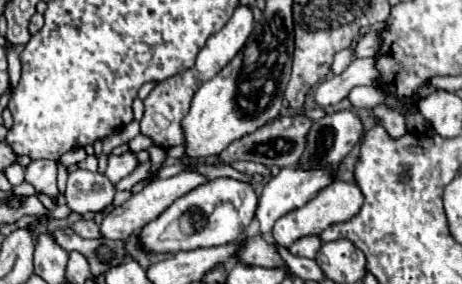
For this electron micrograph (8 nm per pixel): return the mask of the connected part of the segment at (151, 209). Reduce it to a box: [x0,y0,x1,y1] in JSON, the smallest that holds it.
[100,171,206,239]

